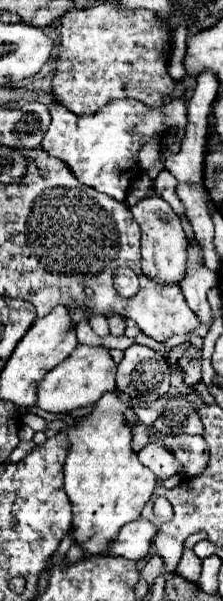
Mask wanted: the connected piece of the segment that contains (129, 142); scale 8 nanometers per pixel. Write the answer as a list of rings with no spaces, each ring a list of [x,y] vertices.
[[[174,99],[160,109],[150,109],[138,101],[110,101],[88,119],[80,119],[60,103],[50,103],[48,107],[52,123],[40,147],[66,163],[82,185],[106,193],[118,201],[126,201],[130,181],[134,179],[134,173],[140,173],[136,157],[140,147],[148,143],[158,131],[184,129],[188,121],[186,99]]]

